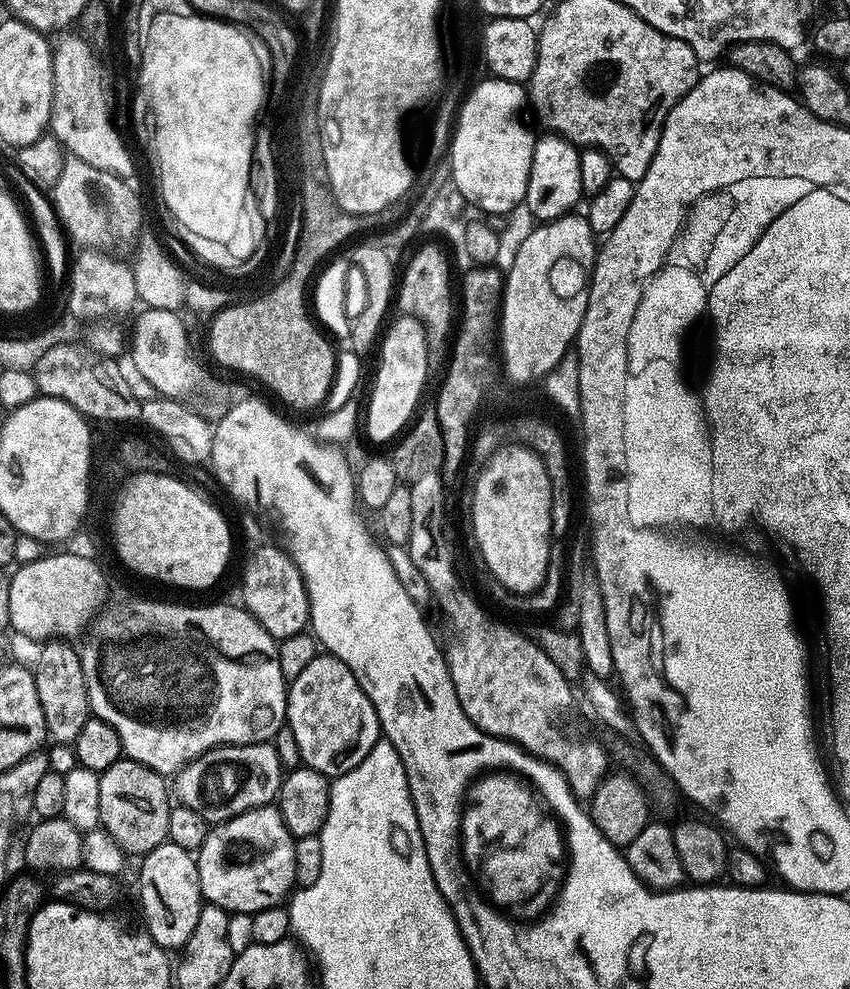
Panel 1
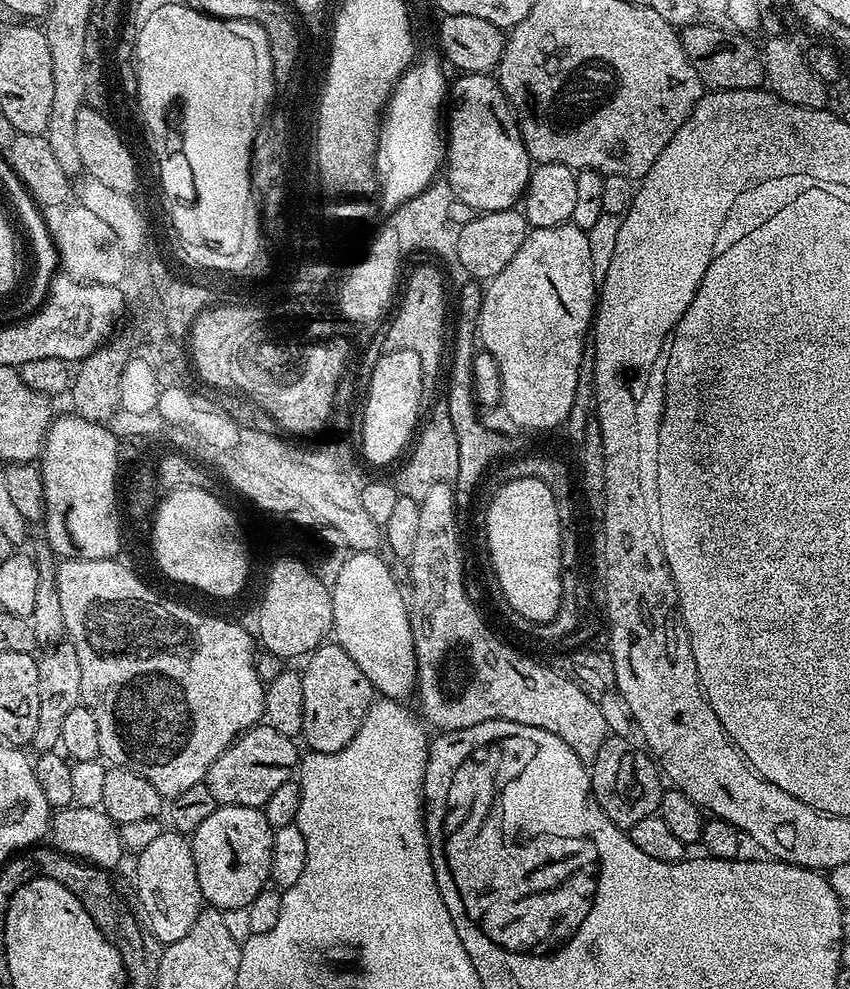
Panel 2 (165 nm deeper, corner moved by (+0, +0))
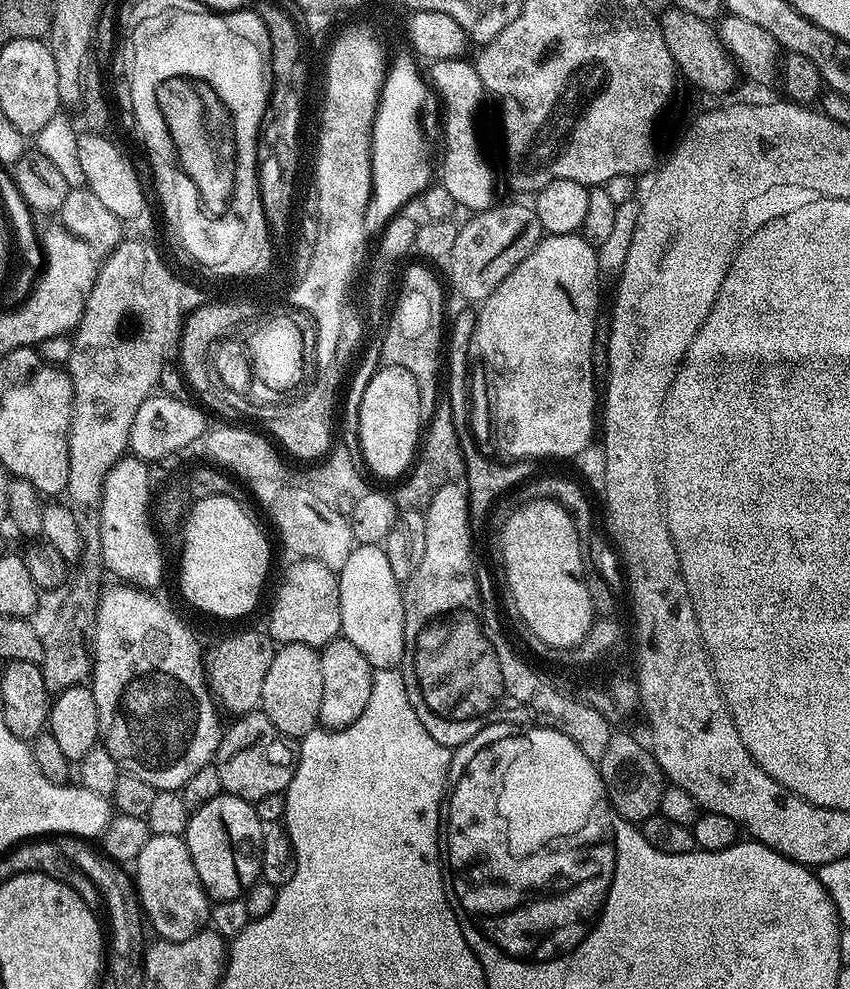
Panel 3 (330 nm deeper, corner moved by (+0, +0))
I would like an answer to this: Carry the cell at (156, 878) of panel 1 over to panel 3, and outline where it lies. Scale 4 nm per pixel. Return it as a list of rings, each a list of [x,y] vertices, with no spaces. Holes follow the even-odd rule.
[[[162,834],[152,836],[146,842],[142,854],[134,861],[135,889],[139,893],[139,903],[146,917],[147,923],[152,923],[155,934],[162,940],[185,940],[196,932],[201,931],[210,920],[210,897],[205,892],[202,882],[198,878],[198,870],[194,870],[194,858],[190,858],[190,850],[183,836]]]

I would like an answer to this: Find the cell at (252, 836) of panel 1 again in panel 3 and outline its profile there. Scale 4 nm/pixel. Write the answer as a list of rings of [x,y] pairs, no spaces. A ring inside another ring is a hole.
[[[222,794],[206,806],[195,809],[189,815],[188,829],[183,834],[190,850],[190,858],[194,858],[194,870],[198,870],[198,878],[202,882],[205,892],[213,901],[239,900],[245,891],[261,879],[260,855],[262,854],[262,826],[255,807],[249,801]]]

